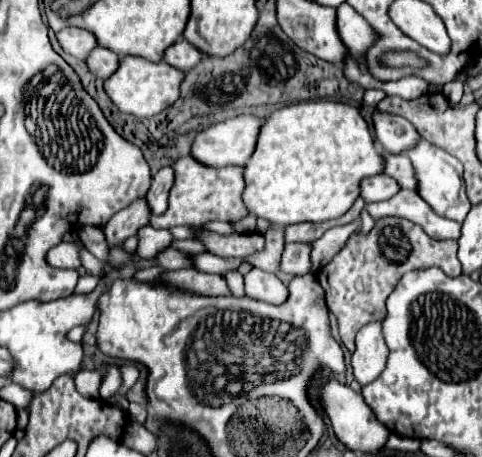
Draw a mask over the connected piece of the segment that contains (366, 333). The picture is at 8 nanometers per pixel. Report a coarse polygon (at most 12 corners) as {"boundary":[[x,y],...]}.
{"boundary":[[381,322],[357,334],[351,358],[355,380],[365,386],[387,362]]}

